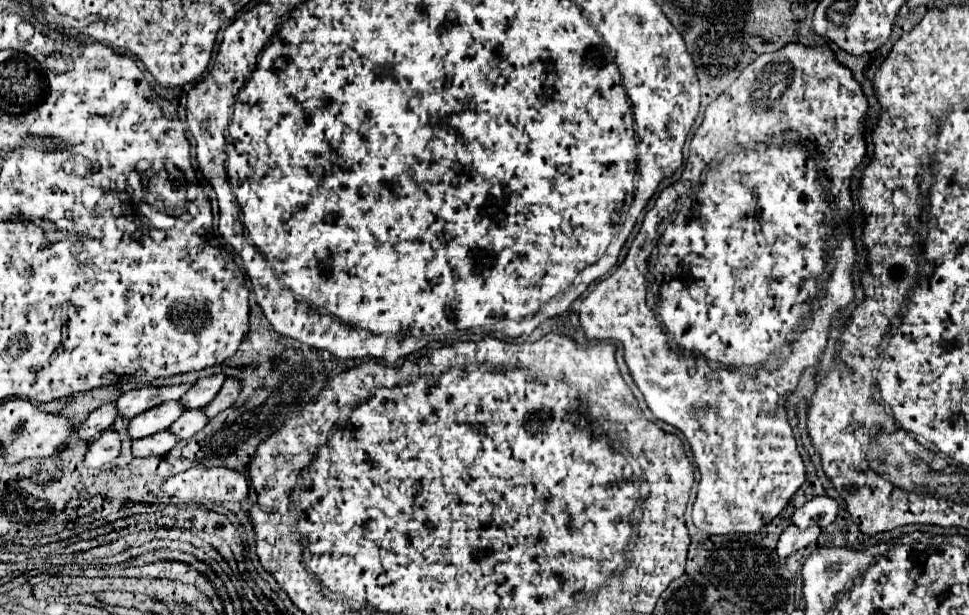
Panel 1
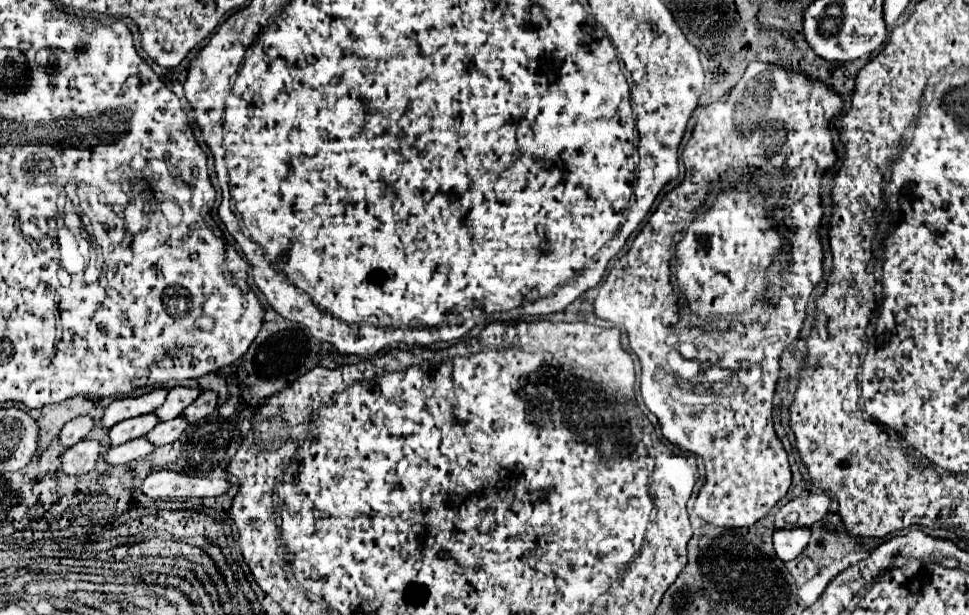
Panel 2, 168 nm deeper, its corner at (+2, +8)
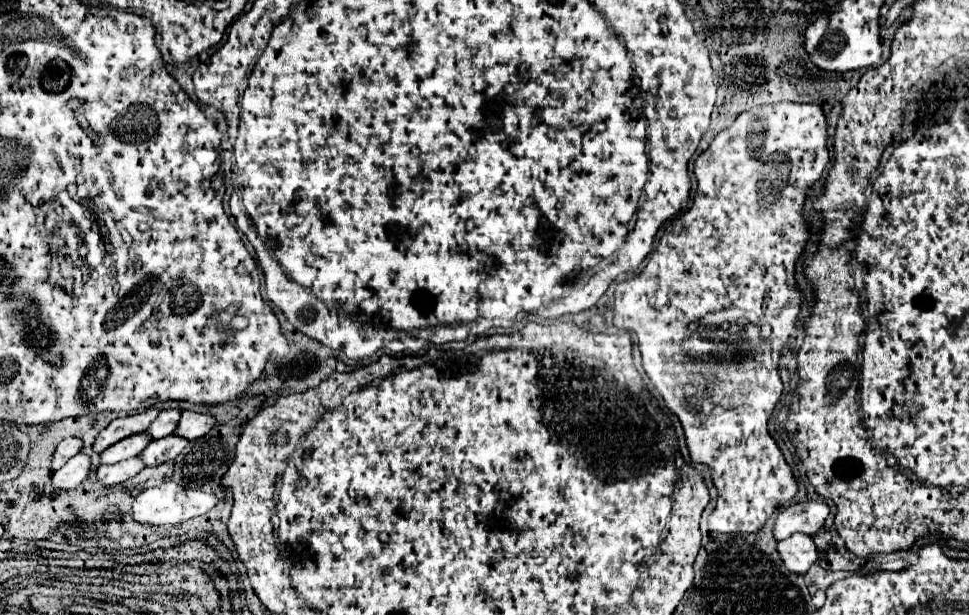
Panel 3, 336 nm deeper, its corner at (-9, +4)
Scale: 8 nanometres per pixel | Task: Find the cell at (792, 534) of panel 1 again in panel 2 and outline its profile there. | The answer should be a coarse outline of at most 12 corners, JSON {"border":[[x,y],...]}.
{"border":[[808,527],[774,533],[774,551],[792,561],[810,539]]}

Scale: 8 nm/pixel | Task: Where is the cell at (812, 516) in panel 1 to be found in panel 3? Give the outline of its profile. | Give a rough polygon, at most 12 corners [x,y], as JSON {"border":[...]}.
{"border":[[825,501],[793,503],[775,521],[775,539],[815,535],[829,515]]}

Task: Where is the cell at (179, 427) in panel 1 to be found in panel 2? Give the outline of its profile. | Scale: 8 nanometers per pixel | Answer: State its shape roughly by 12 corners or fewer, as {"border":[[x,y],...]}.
{"border":[[184,417],[158,423],[146,435],[154,447],[174,443],[188,423]]}

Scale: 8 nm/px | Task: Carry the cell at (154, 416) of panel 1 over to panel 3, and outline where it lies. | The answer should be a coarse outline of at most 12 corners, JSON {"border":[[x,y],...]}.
{"border":[[135,433],[101,453],[101,463],[119,463],[153,441],[149,433]]}

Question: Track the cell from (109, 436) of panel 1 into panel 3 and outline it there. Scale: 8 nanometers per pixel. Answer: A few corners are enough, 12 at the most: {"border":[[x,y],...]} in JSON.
{"border":[[77,453],[53,473],[57,489],[73,489],[91,473],[91,457]]}

